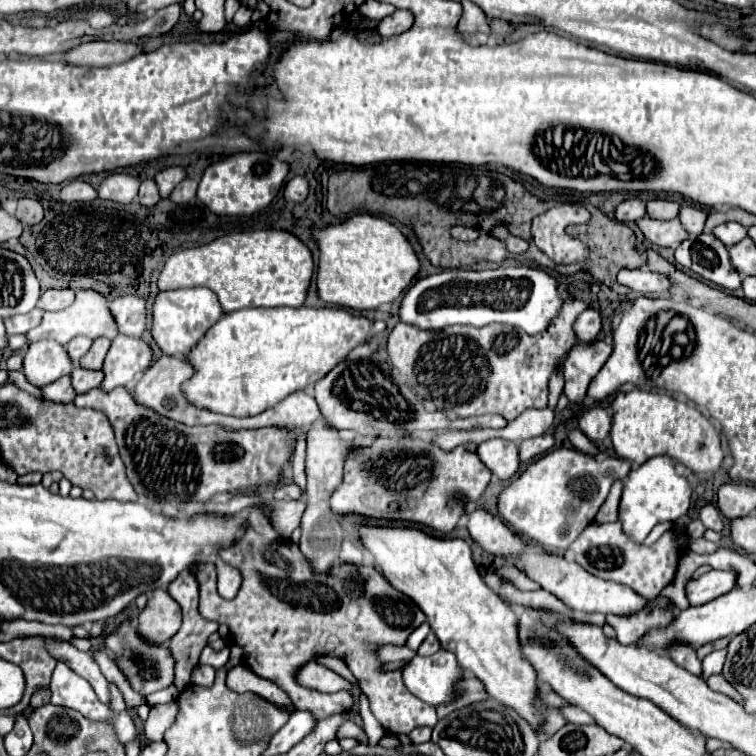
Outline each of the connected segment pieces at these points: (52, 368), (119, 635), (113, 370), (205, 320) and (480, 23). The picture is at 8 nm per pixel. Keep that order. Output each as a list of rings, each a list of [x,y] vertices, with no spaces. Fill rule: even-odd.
[[[57,341],[31,343],[23,359],[23,373],[35,387],[49,385],[59,377],[69,375],[71,359],[67,357],[67,349],[57,345]]]
[[[125,619],[121,621],[121,625],[103,639],[103,649],[107,649],[109,653],[115,655],[115,663],[121,669],[121,673],[127,677],[129,685],[133,687],[133,691],[141,693],[143,697],[147,697],[153,691],[165,689],[169,685],[173,685],[175,679],[175,659],[171,655],[169,649],[169,641],[165,643],[149,643],[147,639],[143,639],[137,631],[137,625],[133,619]]]
[[[117,335],[105,357],[105,379],[101,383],[101,389],[111,391],[119,385],[129,385],[135,373],[141,373],[151,365],[151,359],[153,349],[143,339]]]
[[[193,287],[193,289],[175,289],[175,291],[159,291],[153,303],[153,339],[163,349],[165,355],[185,357],[223,317],[223,309],[219,299],[207,287]]]
[[[463,1],[463,17],[457,29],[461,33],[477,33],[477,31],[485,31],[485,27],[489,27],[485,13],[475,3]]]

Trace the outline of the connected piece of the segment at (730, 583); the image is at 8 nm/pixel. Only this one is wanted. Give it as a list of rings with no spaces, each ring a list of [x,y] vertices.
[[[711,569],[709,573],[697,579],[689,579],[685,585],[685,595],[689,599],[689,605],[703,605],[723,593],[729,593],[733,587],[735,587],[735,573]]]

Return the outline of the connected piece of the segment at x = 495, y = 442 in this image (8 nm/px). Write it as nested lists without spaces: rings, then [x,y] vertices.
[[[489,439],[477,447],[479,459],[497,475],[499,479],[509,479],[519,469],[517,445],[505,439]]]

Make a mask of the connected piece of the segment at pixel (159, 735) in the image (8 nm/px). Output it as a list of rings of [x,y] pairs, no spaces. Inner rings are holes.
[[[173,701],[169,705],[155,705],[151,707],[149,719],[143,725],[143,733],[149,741],[163,741],[165,731],[171,727],[171,723],[175,723],[179,711],[179,703]]]

